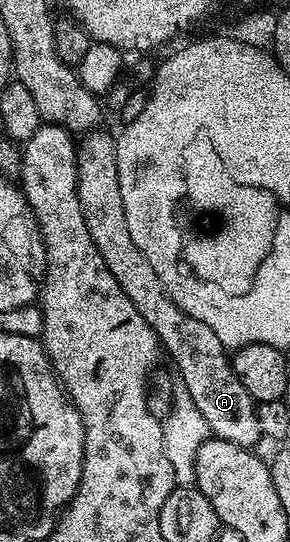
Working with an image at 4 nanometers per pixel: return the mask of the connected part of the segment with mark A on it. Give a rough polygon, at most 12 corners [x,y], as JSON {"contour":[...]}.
{"contour":[[114,134],[77,146],[91,243],[169,353],[210,434],[262,444],[258,402],[131,239]]}

